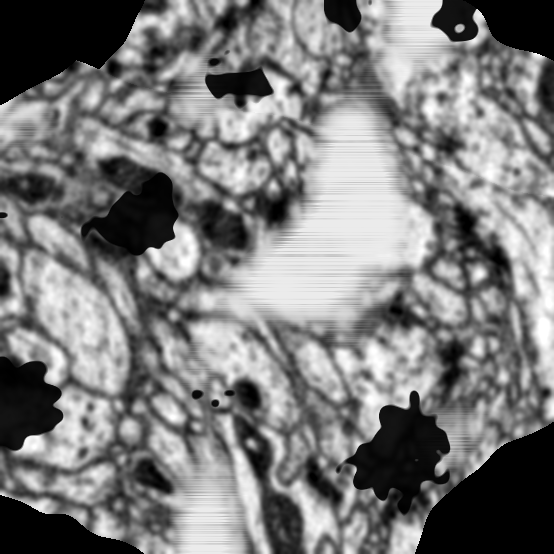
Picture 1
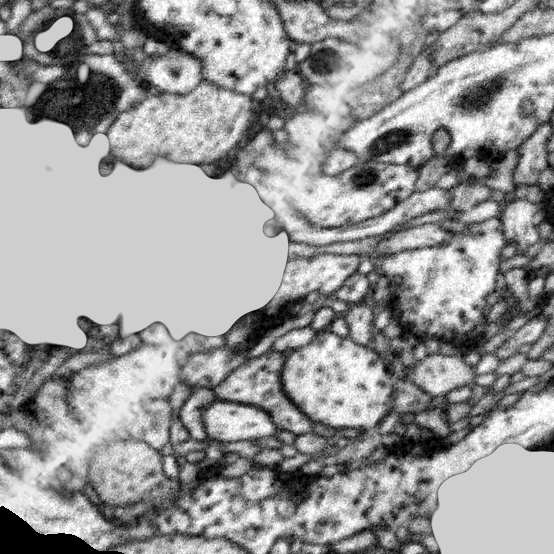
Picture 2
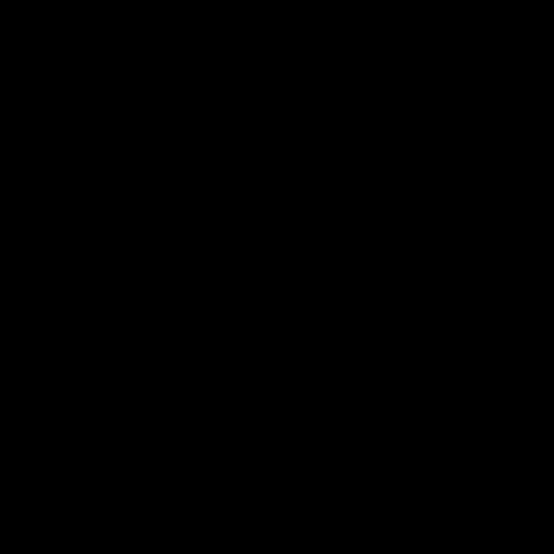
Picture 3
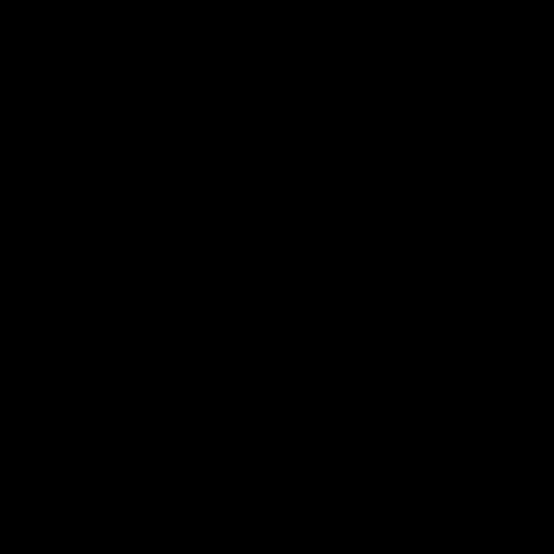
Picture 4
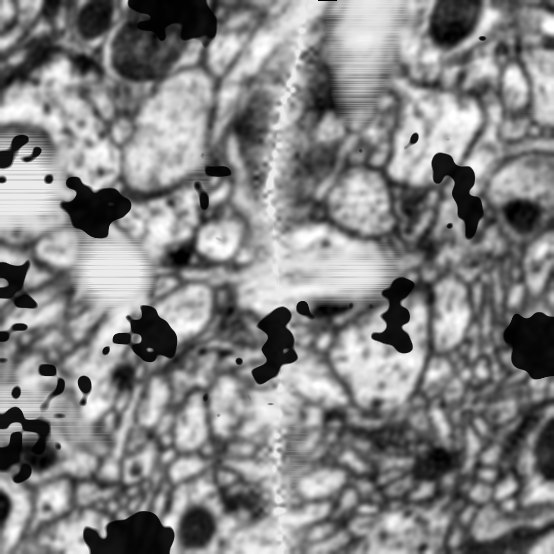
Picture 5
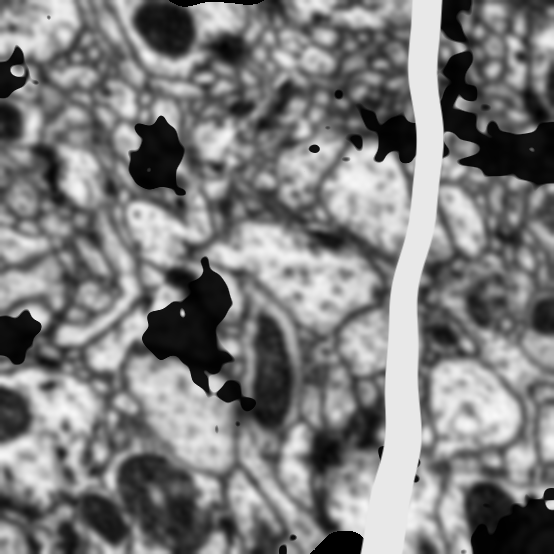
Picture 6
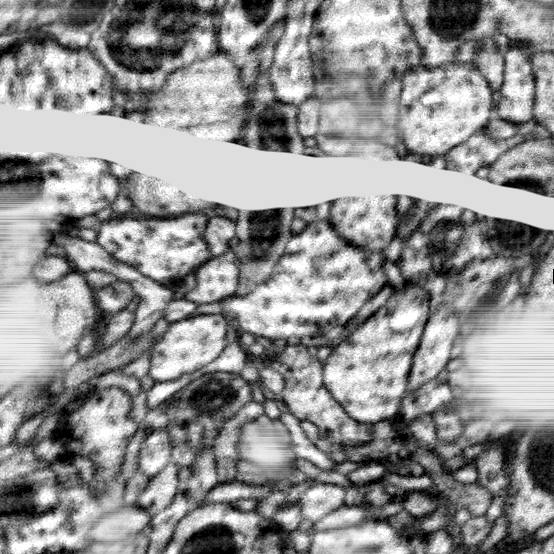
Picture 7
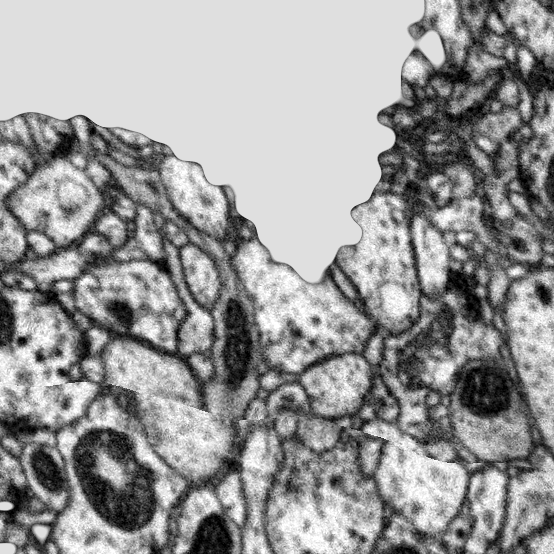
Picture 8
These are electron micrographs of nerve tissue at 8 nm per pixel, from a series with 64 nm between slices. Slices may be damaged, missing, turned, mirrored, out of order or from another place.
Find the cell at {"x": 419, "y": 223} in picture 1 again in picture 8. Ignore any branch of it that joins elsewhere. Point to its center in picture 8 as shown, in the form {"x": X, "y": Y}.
{"x": 371, "y": 241}

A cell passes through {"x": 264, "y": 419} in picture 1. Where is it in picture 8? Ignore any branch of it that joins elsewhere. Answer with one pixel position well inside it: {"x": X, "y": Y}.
{"x": 197, "y": 195}

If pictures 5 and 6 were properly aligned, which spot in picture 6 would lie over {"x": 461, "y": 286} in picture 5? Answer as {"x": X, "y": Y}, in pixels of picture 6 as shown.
{"x": 479, "y": 255}

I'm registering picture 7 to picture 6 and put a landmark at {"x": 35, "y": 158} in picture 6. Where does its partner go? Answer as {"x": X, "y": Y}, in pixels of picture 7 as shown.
{"x": 52, "y": 454}

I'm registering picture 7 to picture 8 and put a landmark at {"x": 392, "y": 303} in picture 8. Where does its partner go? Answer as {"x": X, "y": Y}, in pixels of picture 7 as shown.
{"x": 404, "y": 310}

